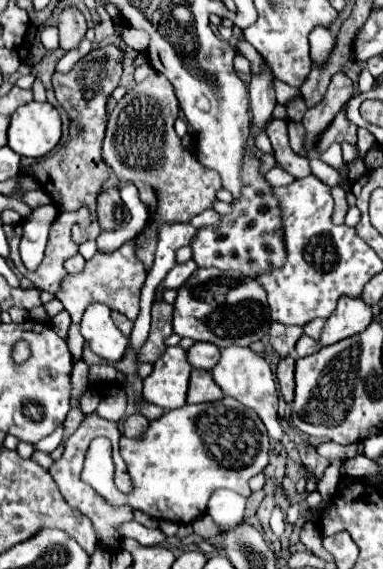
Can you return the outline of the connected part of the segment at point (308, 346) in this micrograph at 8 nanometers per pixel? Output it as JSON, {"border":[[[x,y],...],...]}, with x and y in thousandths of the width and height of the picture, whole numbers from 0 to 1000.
{"border":[[[786,591],[781,594],[781,601],[775,601],[775,608],[770,608],[770,626],[781,626],[781,629],[791,629],[791,626],[807,626],[807,622],[817,622],[817,619],[828,619],[833,615],[833,605],[817,598],[817,594],[807,594],[807,591]]]}

